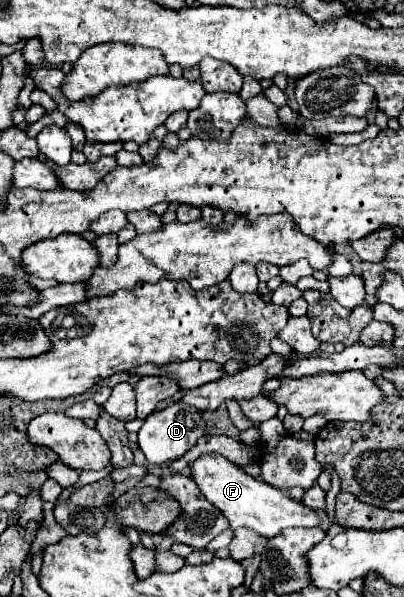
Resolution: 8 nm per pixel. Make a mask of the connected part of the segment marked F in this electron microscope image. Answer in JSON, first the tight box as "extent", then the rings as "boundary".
{"extent":[189,453,319,537],"boundary":[[[217,453],[201,455],[189,465],[189,469],[191,469],[191,479],[197,483],[203,497],[229,519],[231,529],[249,527],[263,537],[275,537],[279,531],[287,527],[319,525],[319,517],[313,509],[305,507],[295,499],[289,499],[287,493],[281,493],[281,489],[247,475],[241,467],[237,467],[223,455],[217,455]]]}

